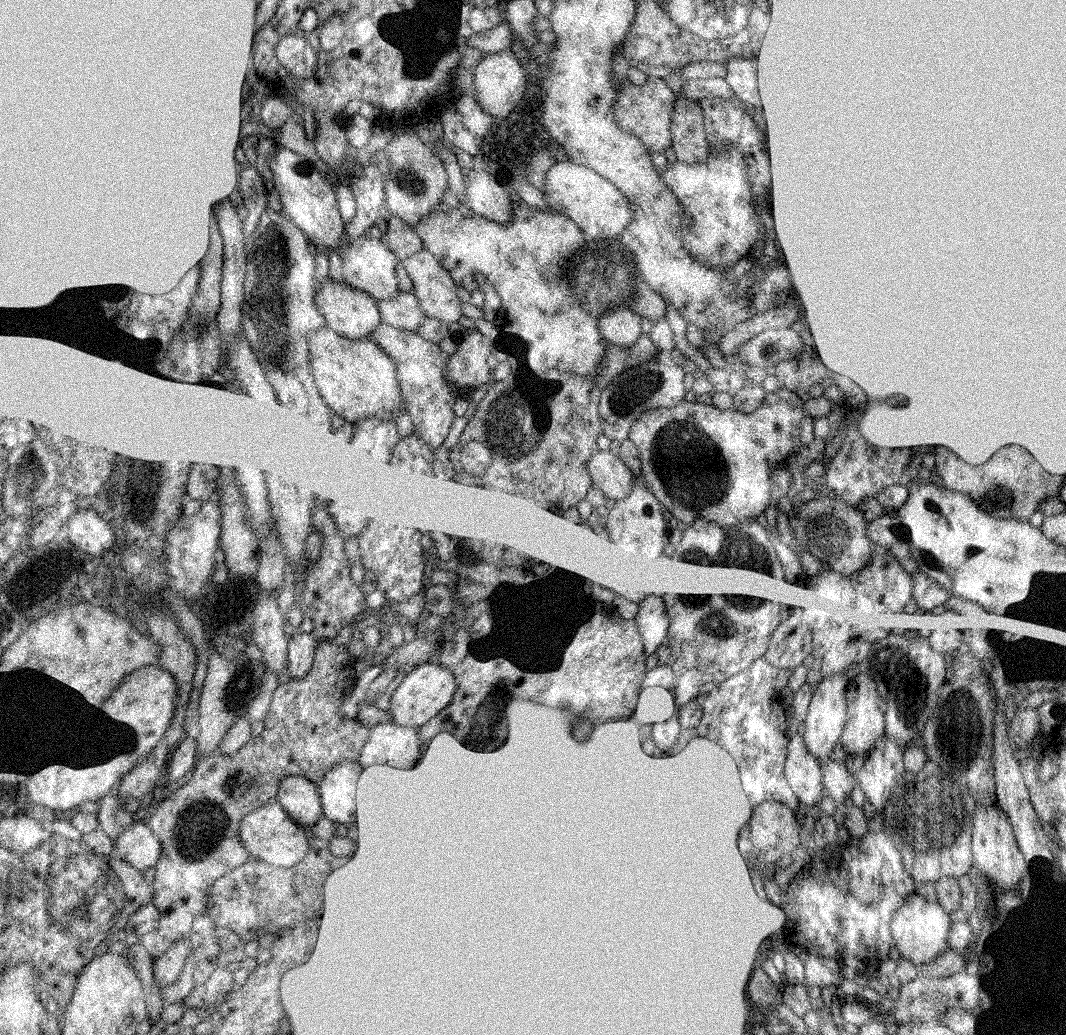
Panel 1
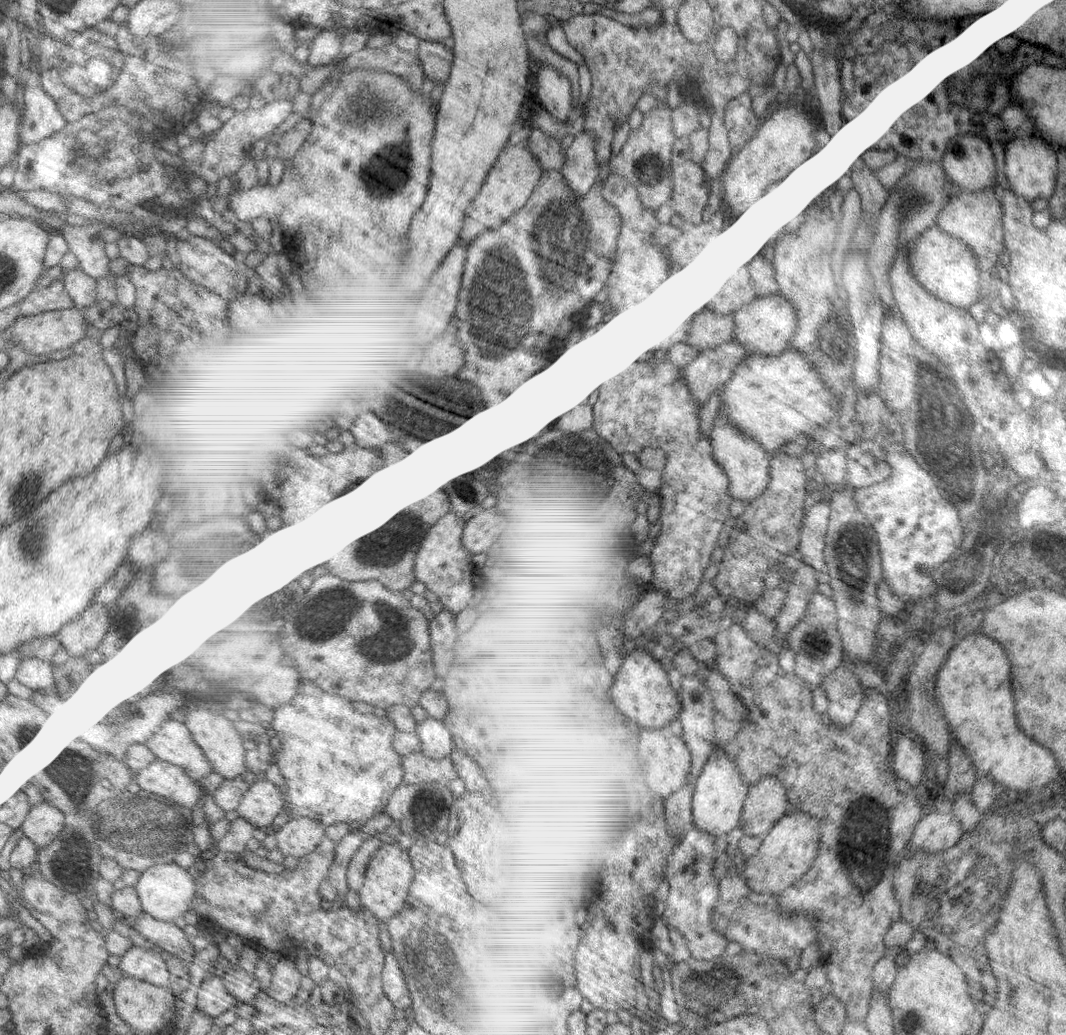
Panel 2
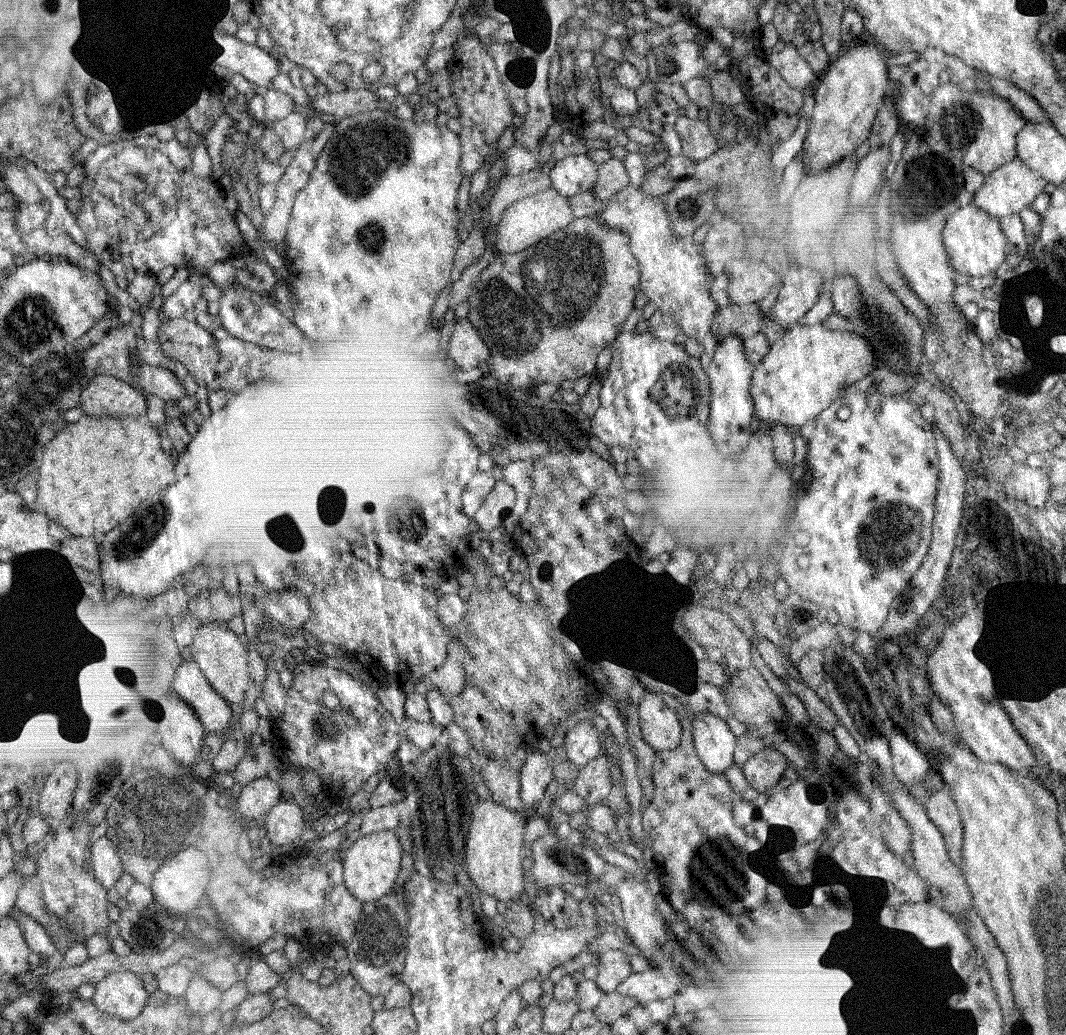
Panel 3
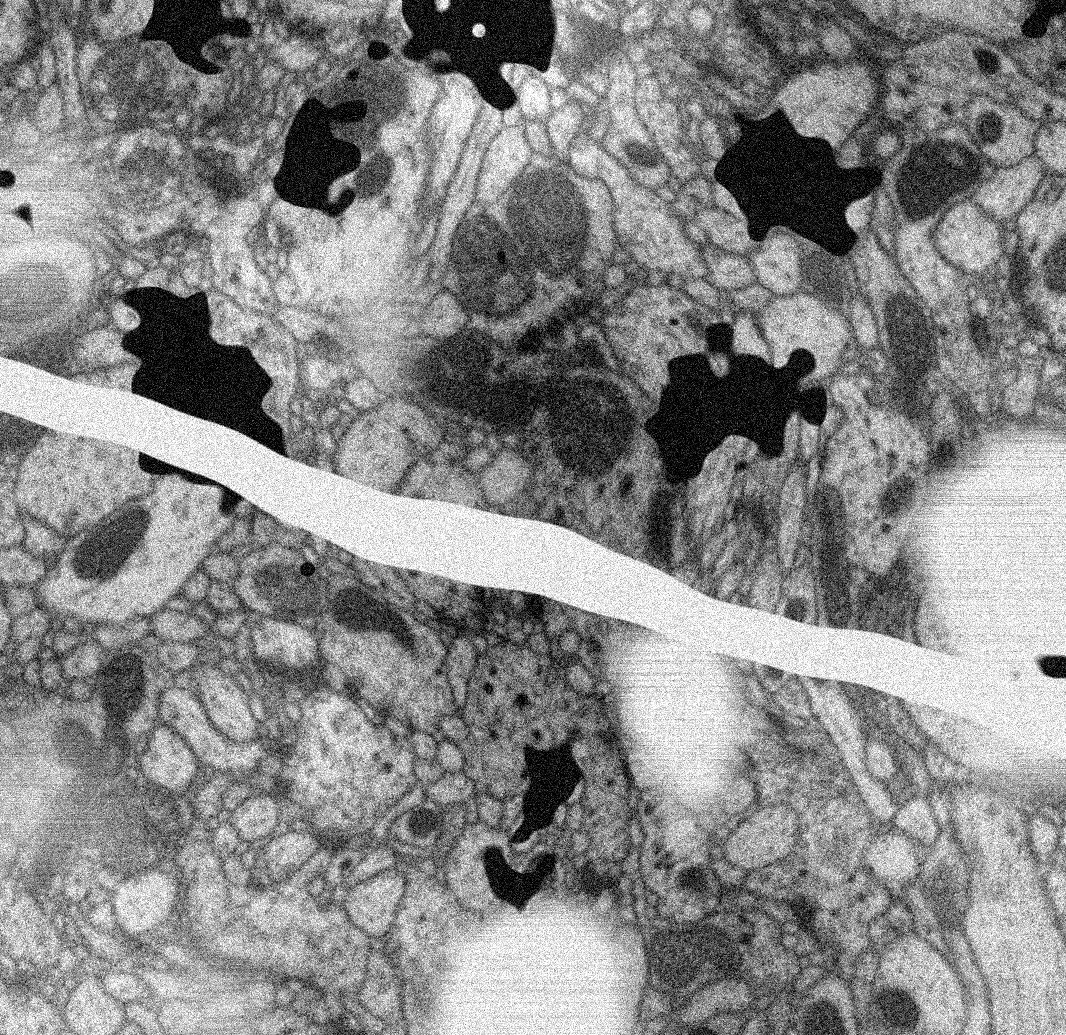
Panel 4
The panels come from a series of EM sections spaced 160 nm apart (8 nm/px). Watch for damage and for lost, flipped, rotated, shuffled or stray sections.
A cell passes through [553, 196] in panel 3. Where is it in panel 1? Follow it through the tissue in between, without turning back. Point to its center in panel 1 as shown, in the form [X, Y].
[601, 210]

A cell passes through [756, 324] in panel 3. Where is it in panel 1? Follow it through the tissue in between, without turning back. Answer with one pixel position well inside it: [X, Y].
[409, 313]

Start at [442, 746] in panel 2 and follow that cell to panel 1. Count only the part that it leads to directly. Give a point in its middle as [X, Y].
[666, 729]

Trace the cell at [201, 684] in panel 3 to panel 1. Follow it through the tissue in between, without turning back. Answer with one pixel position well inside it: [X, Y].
[864, 725]

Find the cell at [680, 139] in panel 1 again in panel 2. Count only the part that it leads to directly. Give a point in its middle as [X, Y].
[389, 58]

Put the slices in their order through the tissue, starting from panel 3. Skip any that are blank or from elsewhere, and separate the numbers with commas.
3, 4, 2, 1

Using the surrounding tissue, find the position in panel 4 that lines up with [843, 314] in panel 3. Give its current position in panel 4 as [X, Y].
[853, 290]

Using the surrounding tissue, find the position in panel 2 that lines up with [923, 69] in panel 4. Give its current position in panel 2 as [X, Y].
[881, 60]

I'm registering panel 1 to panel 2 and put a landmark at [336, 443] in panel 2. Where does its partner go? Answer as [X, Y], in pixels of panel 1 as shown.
[707, 395]

